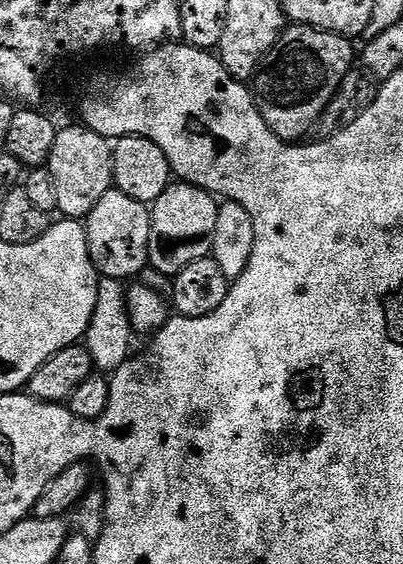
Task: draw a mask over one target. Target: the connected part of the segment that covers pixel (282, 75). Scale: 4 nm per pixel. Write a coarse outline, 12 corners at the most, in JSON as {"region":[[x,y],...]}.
{"region":[[292,24],[250,79],[283,142],[319,123],[353,69],[341,34]]}

